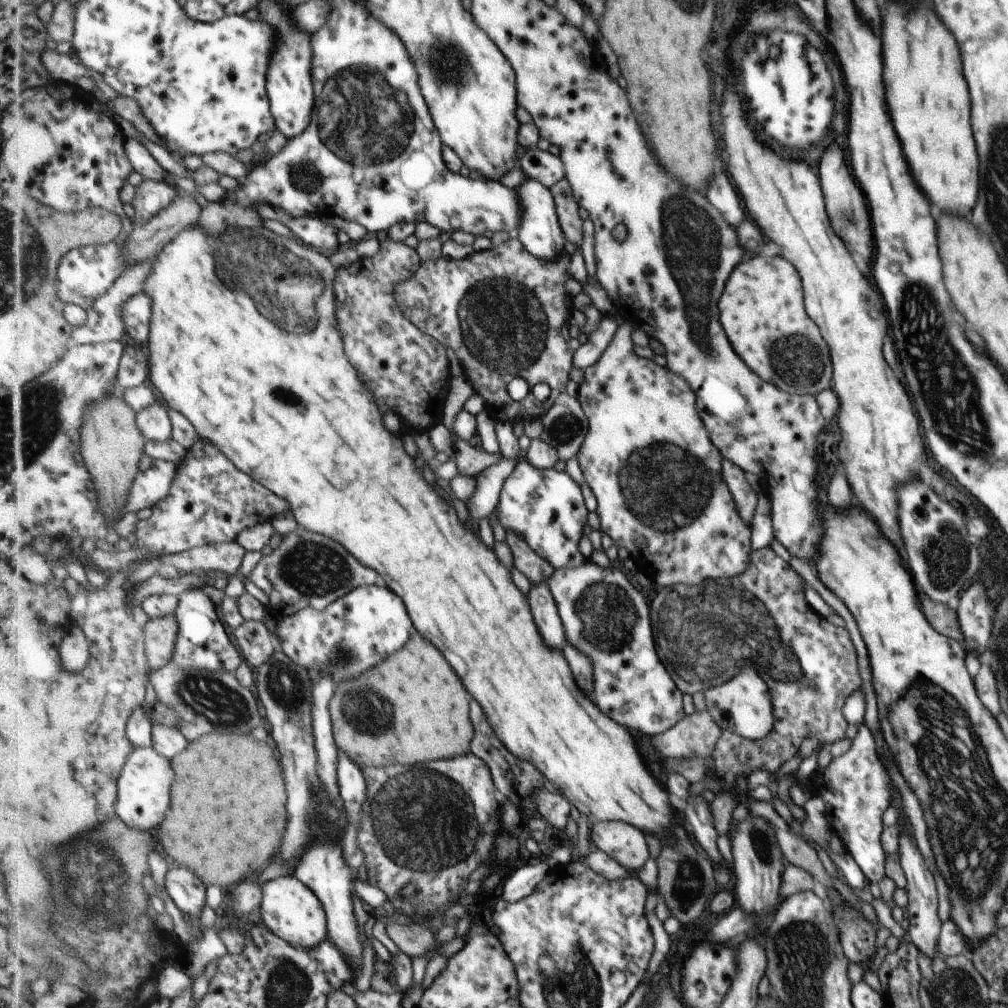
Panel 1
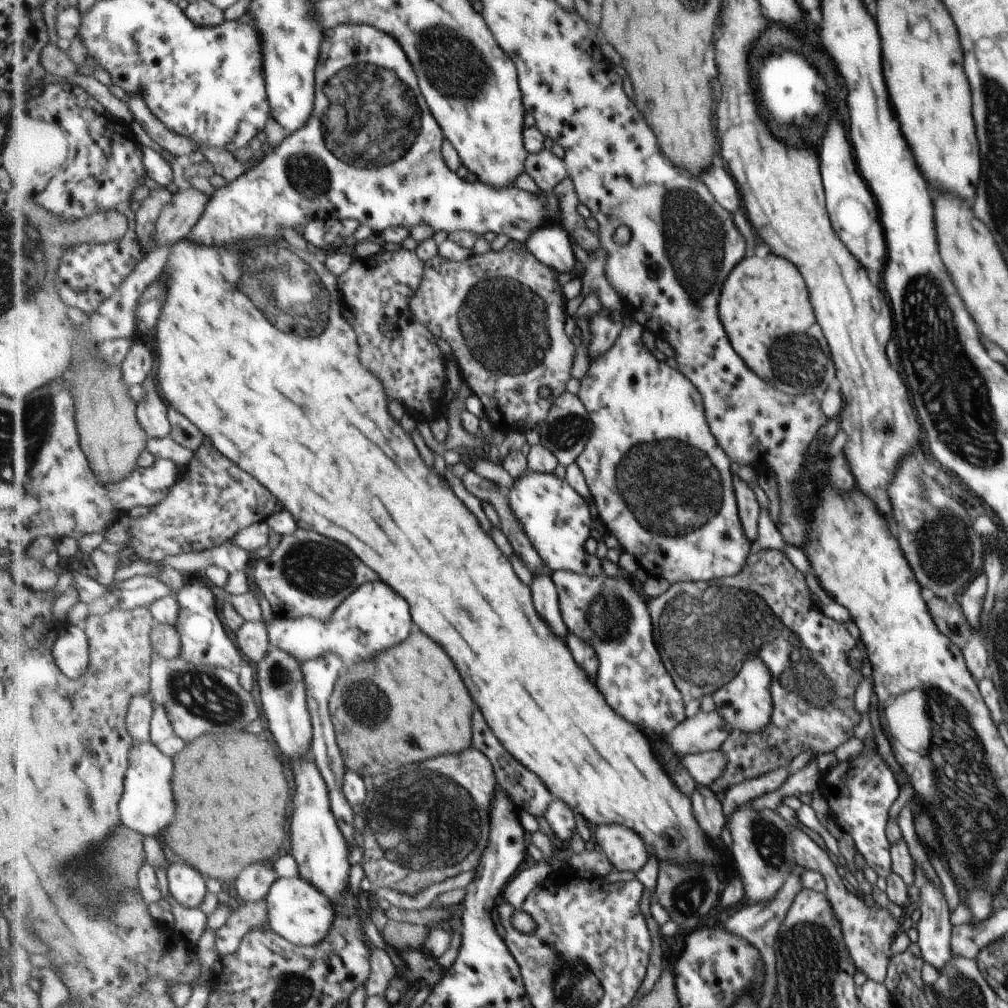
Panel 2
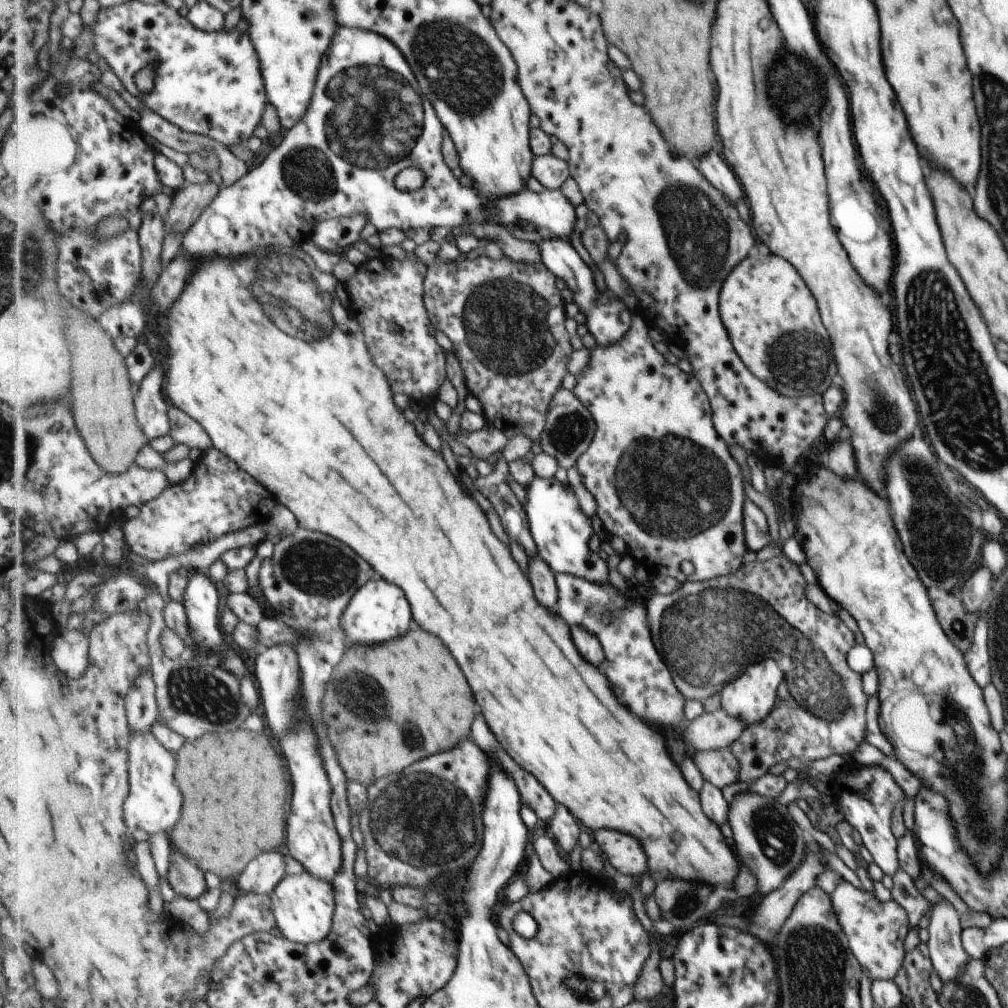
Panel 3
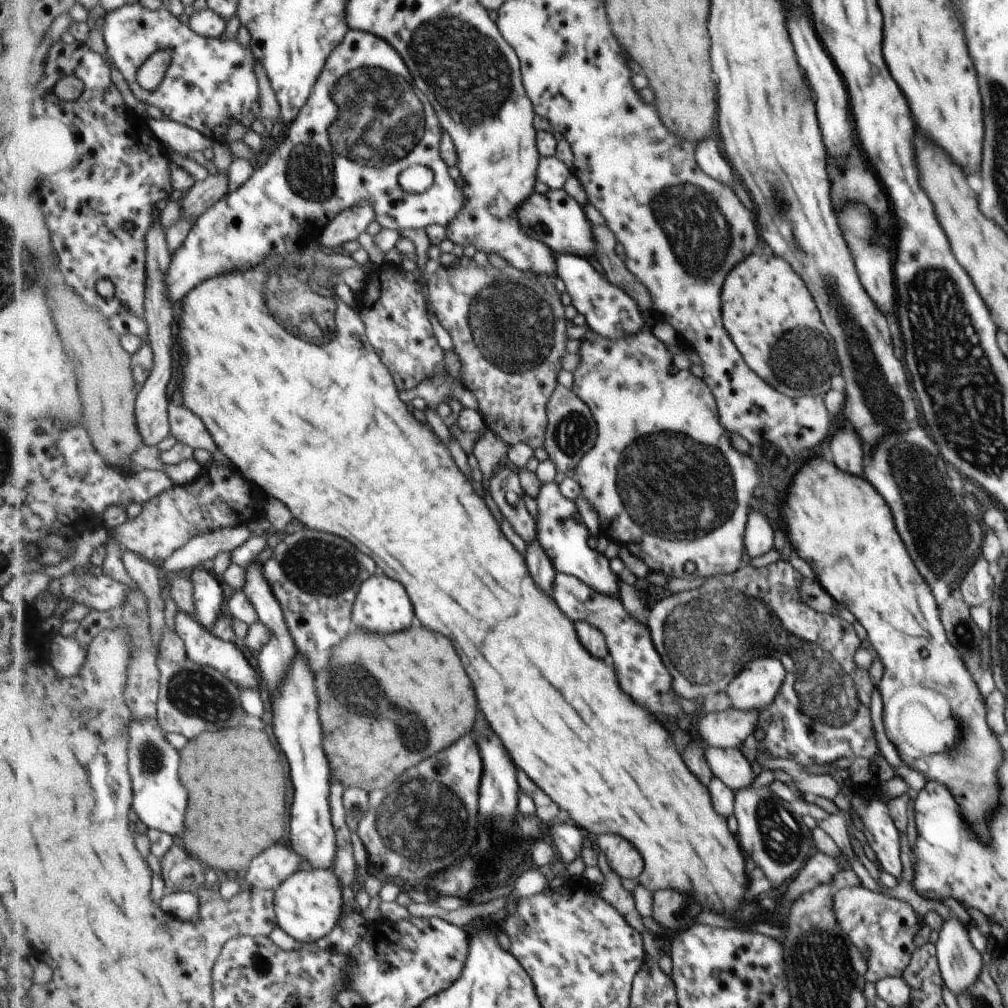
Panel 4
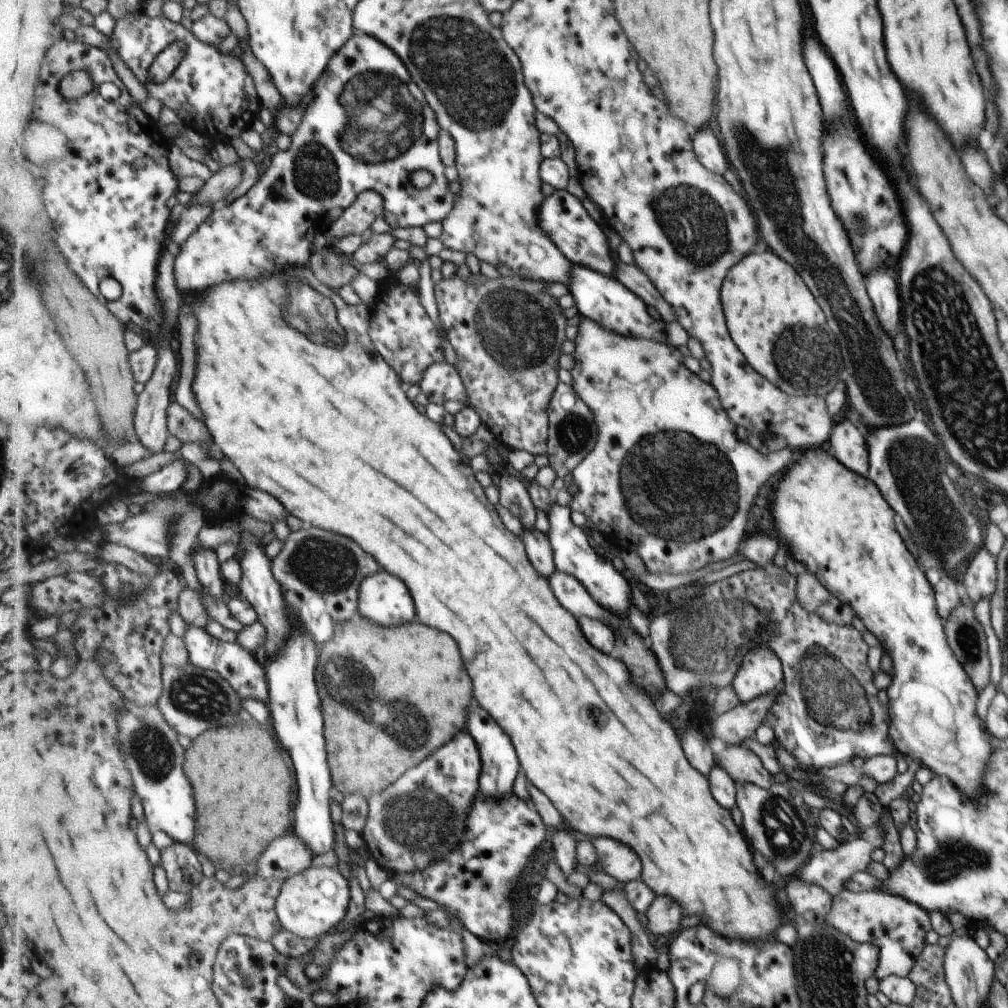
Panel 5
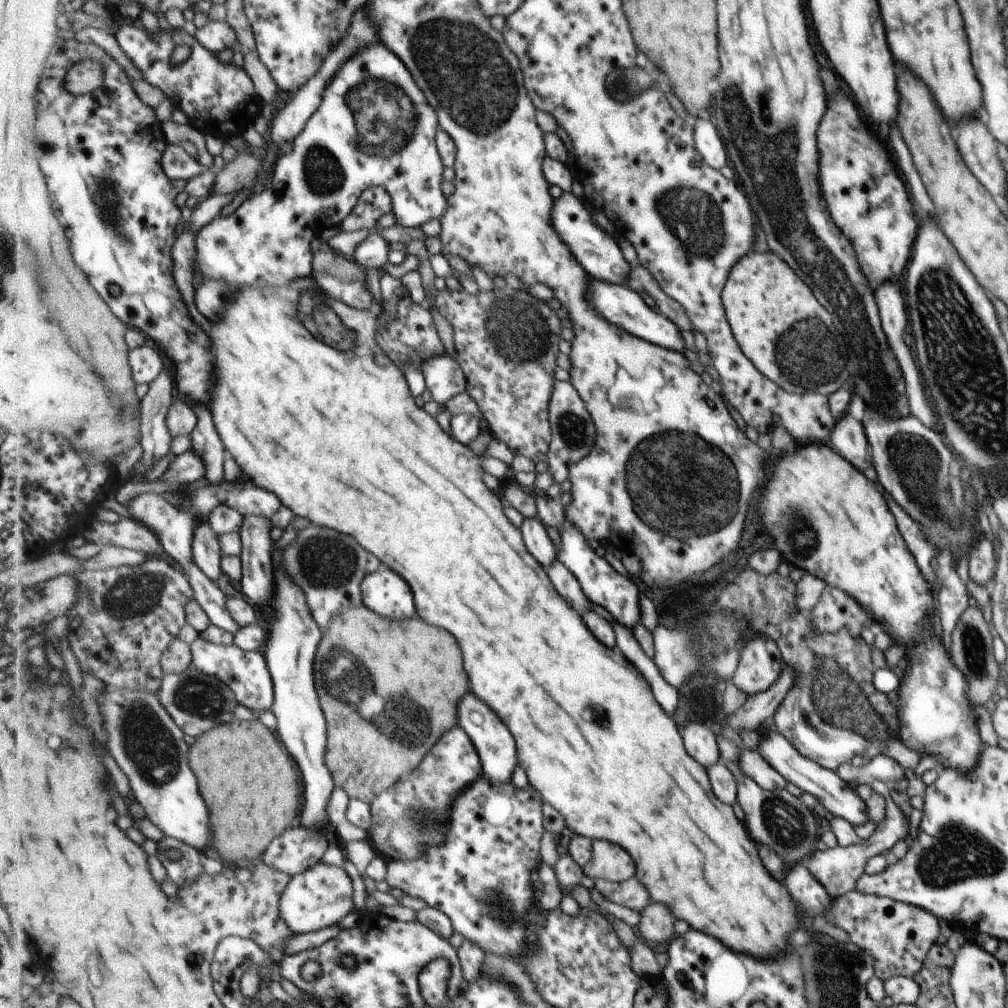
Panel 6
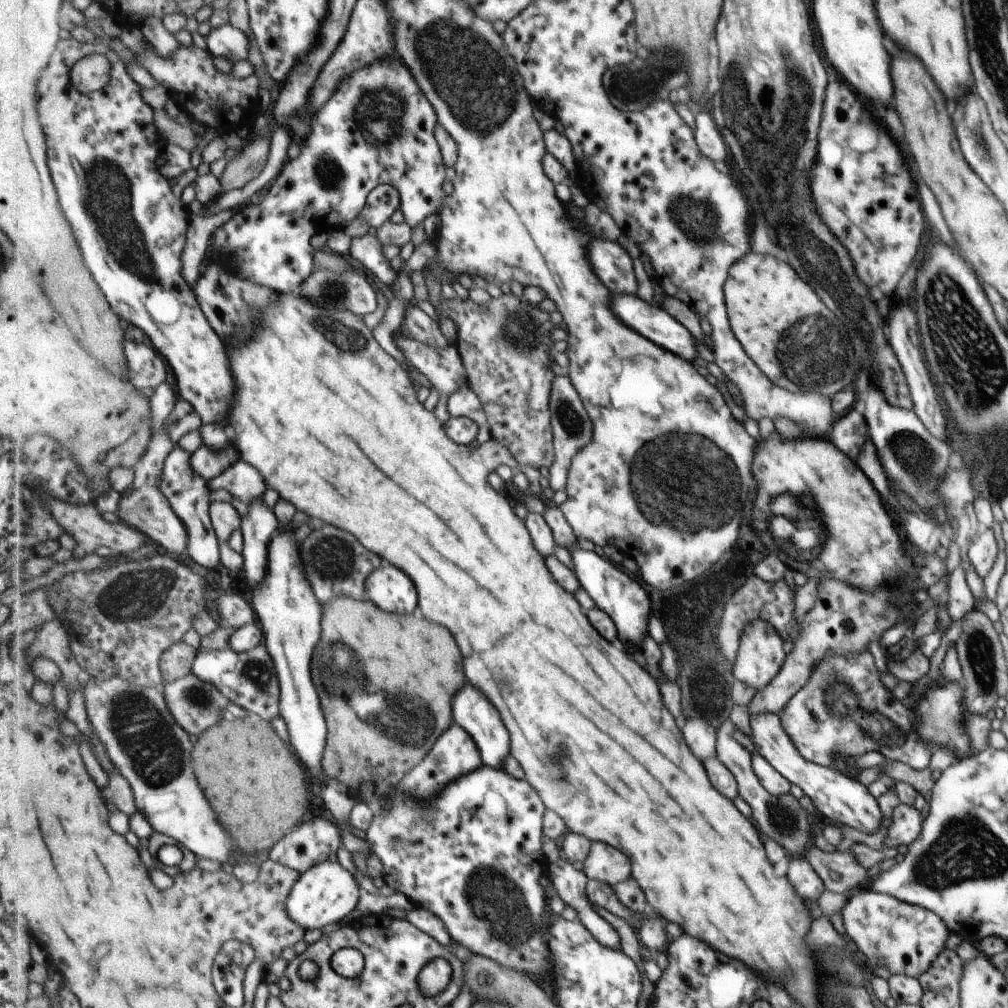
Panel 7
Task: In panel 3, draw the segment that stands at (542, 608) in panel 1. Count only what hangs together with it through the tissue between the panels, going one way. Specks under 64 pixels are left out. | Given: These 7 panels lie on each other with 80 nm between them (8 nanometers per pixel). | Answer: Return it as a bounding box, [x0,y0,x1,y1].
[529,553,559,610]

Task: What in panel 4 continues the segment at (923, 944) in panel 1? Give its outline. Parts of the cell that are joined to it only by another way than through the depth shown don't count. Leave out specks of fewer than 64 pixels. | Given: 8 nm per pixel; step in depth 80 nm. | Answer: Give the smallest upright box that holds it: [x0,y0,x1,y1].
[934,916,983,995]

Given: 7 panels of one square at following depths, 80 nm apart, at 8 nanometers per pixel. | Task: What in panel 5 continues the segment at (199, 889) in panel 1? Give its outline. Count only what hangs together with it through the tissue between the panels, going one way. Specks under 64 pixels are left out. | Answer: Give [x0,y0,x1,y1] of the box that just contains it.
[161,841,203,893]

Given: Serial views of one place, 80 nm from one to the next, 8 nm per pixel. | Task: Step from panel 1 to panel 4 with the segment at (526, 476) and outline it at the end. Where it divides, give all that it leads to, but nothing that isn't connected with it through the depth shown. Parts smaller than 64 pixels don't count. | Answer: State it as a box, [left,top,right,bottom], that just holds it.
[535,483,622,598]

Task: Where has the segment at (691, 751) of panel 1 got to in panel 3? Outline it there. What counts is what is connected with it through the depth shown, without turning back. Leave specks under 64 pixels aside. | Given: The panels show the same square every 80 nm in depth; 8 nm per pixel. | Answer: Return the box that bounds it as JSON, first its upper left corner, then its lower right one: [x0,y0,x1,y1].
[683,708,745,752]

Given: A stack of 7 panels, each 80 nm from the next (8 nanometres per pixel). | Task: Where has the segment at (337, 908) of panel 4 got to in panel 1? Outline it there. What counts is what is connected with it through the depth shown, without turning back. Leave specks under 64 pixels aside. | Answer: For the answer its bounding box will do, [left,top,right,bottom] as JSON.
[257,874,328,949]

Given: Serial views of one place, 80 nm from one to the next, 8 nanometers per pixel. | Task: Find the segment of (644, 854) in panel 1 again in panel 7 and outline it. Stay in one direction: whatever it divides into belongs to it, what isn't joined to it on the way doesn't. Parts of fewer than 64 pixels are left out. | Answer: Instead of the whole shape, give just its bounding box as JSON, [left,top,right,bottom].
[581,841,632,885]

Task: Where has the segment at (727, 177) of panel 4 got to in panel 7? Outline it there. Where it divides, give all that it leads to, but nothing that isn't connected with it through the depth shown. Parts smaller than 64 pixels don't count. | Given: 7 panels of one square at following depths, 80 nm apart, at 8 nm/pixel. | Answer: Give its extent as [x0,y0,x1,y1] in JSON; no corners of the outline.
[694,107,725,162]

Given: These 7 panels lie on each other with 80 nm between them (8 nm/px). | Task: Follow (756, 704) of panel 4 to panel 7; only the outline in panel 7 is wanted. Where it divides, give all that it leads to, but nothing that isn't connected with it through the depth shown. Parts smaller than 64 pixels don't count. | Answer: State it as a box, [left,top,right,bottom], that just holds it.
[732,620,787,691]

